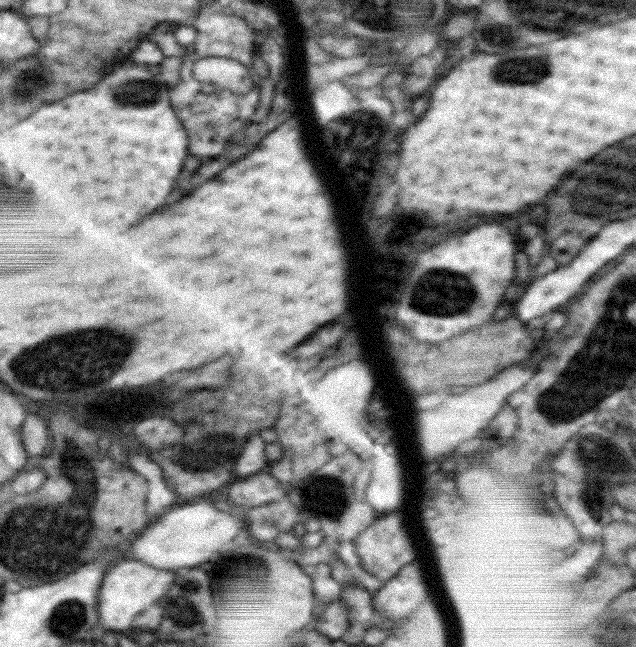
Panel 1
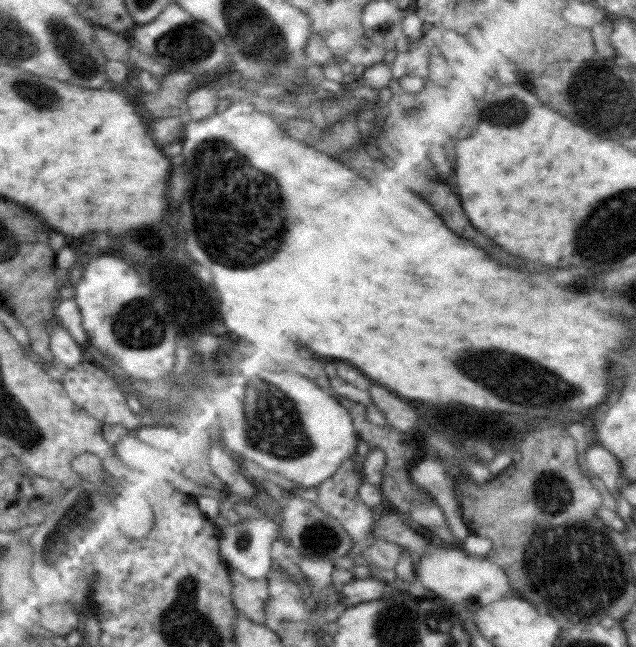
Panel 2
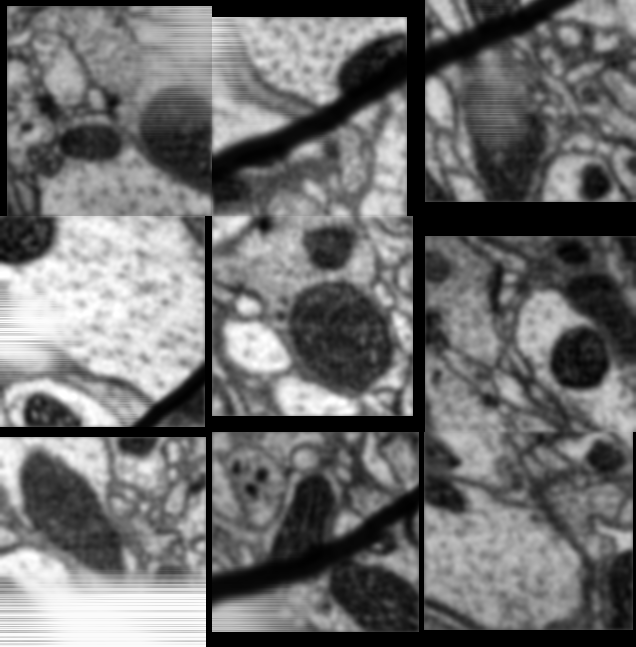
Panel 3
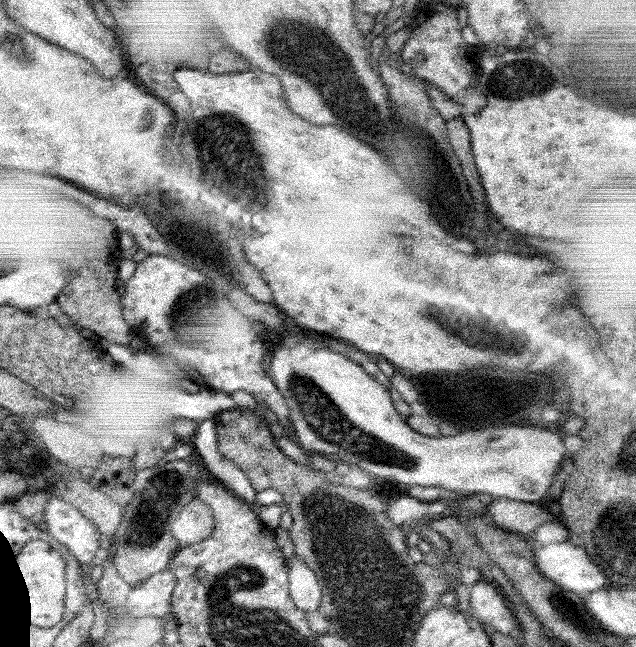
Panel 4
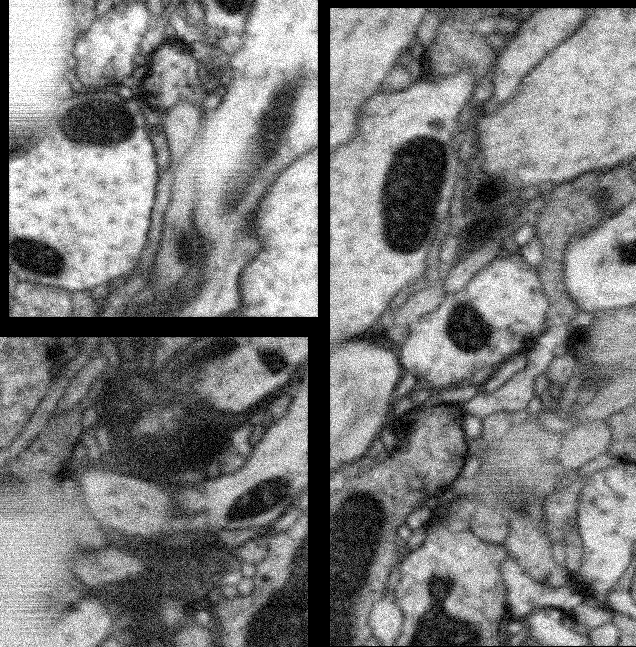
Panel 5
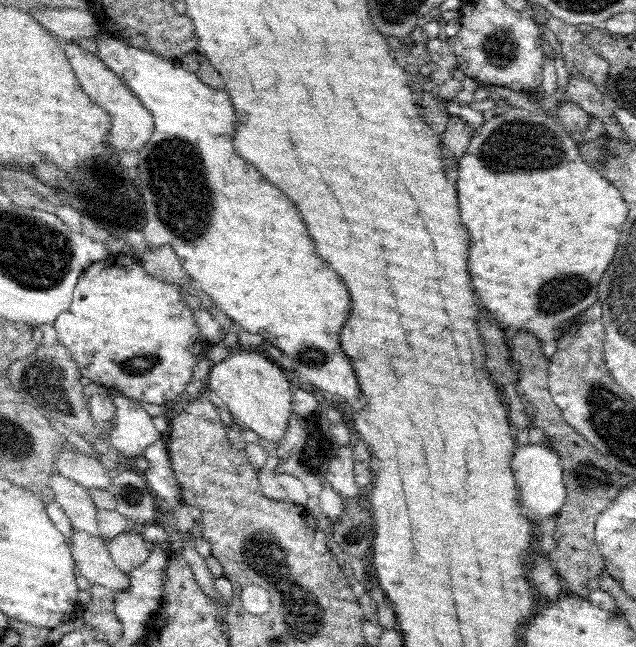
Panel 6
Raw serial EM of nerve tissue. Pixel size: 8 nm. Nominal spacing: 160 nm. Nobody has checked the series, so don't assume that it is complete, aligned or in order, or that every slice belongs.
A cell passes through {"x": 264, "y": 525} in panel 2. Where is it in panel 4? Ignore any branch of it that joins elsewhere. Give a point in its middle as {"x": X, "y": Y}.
{"x": 307, "y": 593}

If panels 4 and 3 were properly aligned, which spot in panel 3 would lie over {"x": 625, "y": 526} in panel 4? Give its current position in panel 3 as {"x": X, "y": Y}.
{"x": 337, "y": 315}

